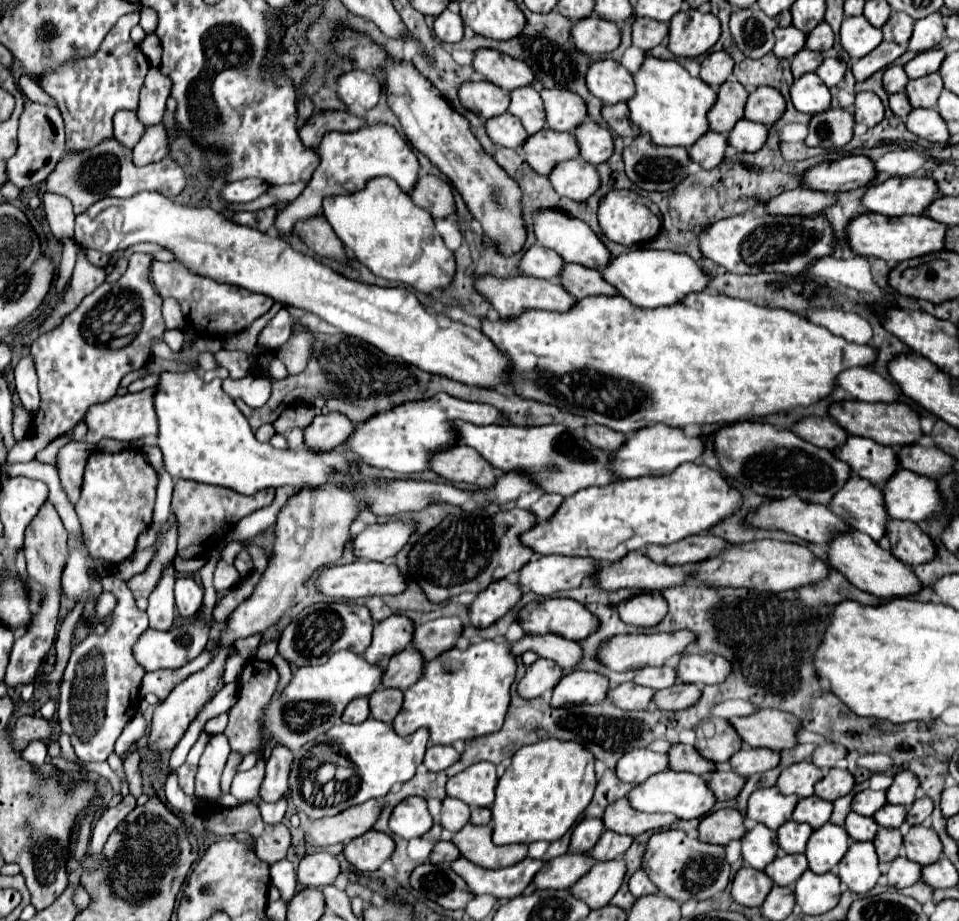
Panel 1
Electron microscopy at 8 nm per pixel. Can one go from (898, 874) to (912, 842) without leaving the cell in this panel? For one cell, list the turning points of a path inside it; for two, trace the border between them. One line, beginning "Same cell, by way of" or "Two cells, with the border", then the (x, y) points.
Two cells, with the border (902, 853), (908, 859), (911, 859), (913, 862), (917, 862), (917, 864), (920, 864), (922, 867)

